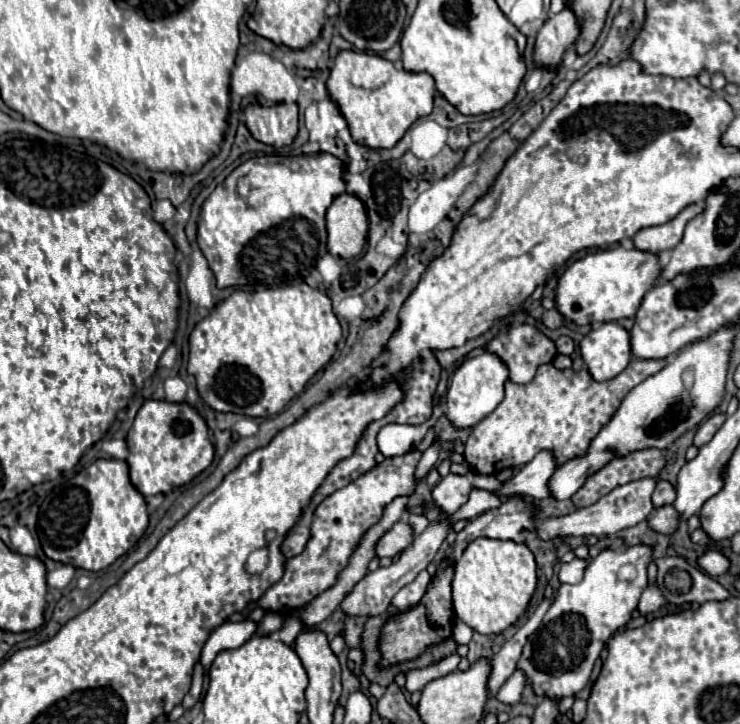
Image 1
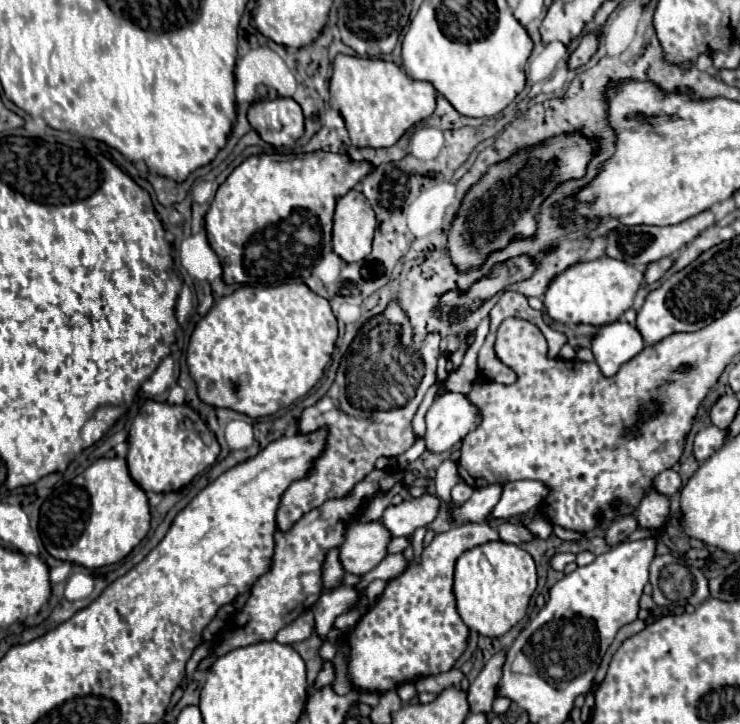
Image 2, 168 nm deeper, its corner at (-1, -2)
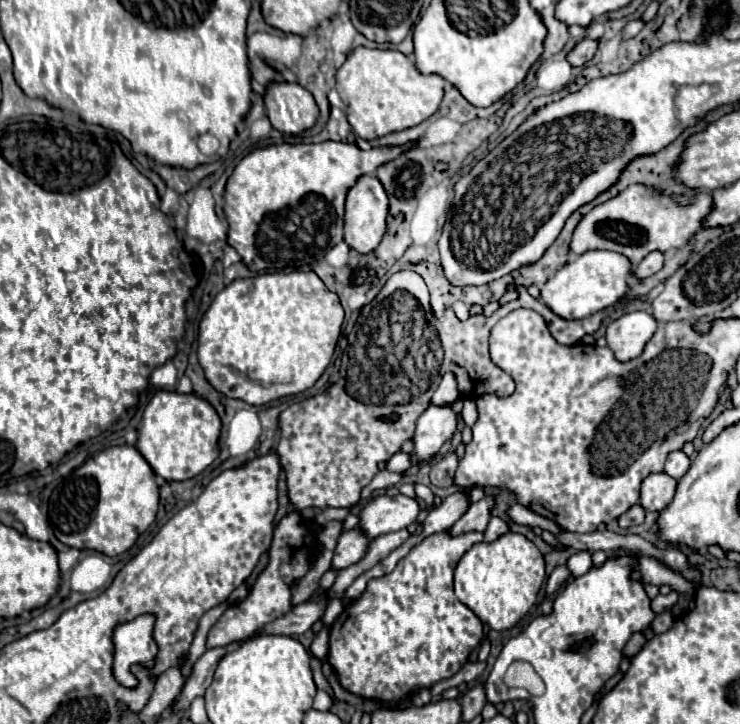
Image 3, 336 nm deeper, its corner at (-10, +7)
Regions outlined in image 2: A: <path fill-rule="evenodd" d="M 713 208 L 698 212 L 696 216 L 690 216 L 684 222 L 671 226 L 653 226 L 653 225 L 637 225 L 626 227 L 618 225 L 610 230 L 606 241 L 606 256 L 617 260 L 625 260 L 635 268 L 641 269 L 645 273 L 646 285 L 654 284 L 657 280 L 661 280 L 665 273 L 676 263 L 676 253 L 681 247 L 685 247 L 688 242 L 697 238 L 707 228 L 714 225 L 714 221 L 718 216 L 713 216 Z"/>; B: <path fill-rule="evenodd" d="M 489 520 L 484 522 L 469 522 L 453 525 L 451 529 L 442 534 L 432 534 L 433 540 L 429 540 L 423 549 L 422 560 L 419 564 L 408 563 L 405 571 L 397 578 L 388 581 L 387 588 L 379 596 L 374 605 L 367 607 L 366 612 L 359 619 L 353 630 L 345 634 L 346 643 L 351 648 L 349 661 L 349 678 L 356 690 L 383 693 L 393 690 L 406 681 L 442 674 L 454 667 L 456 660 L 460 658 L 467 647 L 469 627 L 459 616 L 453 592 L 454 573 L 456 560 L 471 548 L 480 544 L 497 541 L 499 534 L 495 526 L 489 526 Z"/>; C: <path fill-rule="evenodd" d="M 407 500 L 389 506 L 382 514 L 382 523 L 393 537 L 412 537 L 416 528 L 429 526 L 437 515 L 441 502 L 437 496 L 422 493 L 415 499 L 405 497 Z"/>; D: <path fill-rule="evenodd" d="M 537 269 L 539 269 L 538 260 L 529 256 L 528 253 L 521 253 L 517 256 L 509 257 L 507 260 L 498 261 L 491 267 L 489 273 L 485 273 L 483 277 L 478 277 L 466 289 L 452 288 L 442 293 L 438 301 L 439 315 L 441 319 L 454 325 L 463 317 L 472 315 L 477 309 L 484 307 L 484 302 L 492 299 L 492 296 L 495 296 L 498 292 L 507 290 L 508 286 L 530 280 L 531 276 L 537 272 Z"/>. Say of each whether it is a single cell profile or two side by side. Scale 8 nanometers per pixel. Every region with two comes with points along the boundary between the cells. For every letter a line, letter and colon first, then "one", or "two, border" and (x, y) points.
A: two, border (674, 256), (672, 254), (661, 257), (651, 262), (644, 270)
B: one
C: one
D: one

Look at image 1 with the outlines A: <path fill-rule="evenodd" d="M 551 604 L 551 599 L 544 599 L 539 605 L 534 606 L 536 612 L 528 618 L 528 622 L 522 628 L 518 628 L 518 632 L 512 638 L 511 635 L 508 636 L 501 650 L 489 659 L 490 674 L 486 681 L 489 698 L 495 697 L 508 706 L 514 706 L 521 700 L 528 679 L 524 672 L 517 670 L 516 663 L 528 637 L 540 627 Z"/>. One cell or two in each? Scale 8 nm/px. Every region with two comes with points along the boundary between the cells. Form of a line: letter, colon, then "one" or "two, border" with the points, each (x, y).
A: two, border (516, 670), (505, 680), (495, 696)

